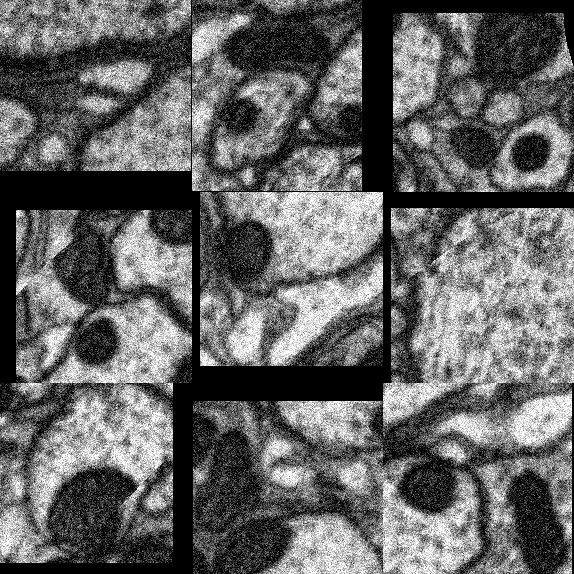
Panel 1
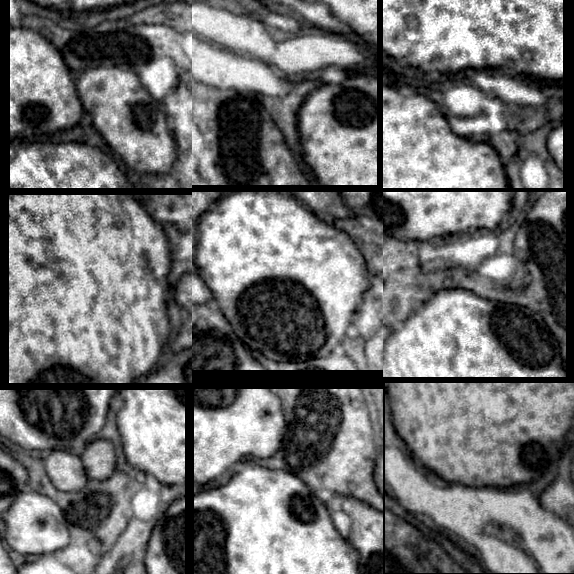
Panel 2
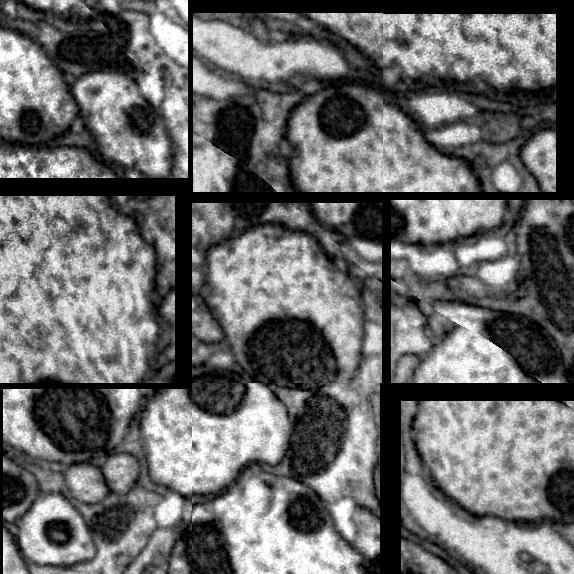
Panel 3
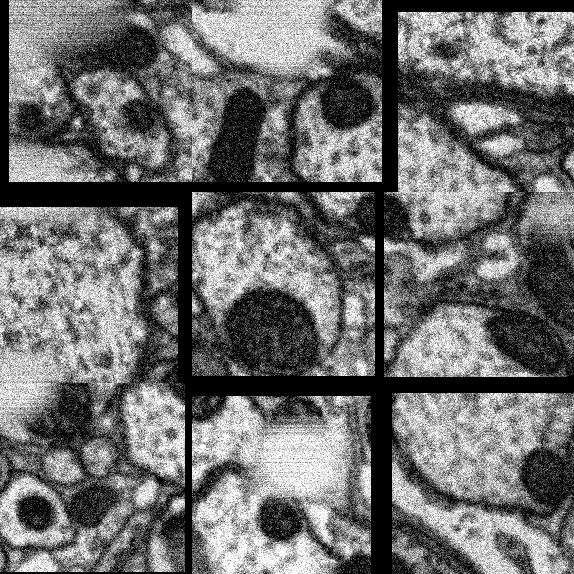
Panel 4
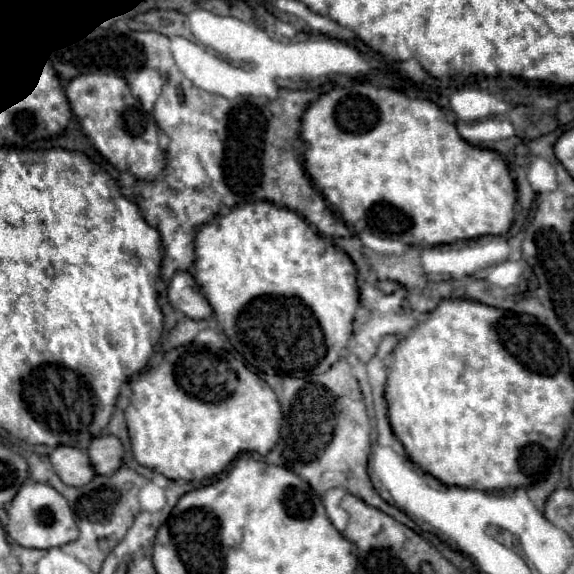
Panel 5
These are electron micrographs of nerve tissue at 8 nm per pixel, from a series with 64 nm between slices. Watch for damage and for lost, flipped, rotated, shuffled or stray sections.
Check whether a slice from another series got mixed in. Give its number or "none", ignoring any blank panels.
none

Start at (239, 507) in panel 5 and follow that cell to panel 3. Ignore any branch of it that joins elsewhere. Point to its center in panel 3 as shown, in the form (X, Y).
(264, 561)

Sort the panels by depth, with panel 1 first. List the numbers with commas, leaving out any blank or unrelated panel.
1, 4, 3, 5, 2

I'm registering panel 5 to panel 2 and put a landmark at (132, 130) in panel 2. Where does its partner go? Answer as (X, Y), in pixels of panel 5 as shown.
(123, 134)

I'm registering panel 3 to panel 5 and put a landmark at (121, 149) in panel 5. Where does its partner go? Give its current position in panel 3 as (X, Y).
(129, 146)

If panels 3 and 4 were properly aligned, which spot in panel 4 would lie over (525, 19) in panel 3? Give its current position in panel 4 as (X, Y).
(570, 27)

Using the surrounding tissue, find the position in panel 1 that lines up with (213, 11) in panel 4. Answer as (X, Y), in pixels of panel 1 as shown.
(559, 394)

